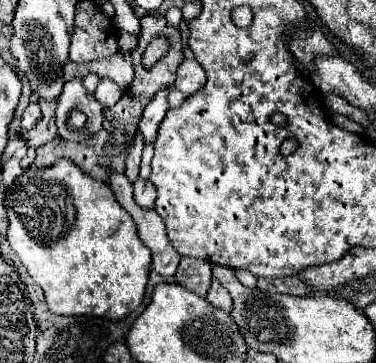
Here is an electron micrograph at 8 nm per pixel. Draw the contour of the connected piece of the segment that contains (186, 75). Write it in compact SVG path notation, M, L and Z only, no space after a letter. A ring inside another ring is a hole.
M185 59L177 69L175 87L179 91L183 91L185 95L191 95L191 93L199 91L205 85L205 81L207 81L207 77L205 77L203 67L195 59L191 59L191 61Z

